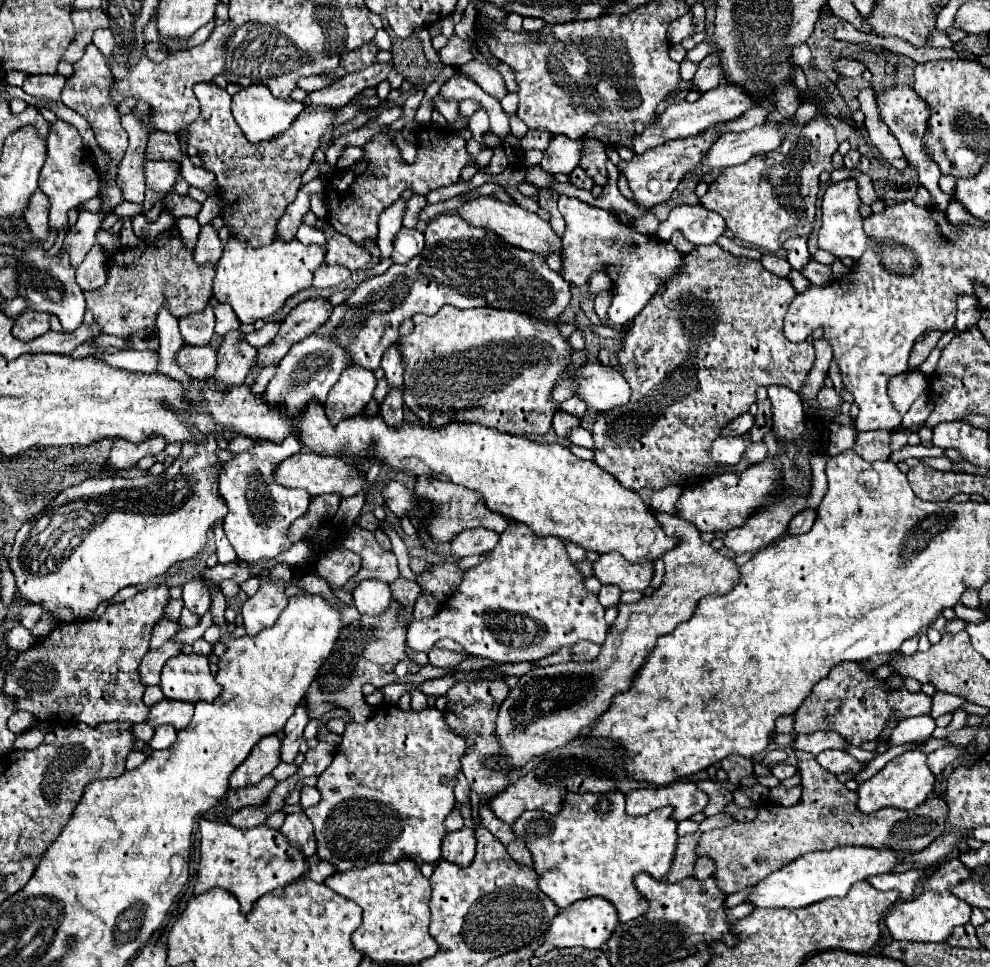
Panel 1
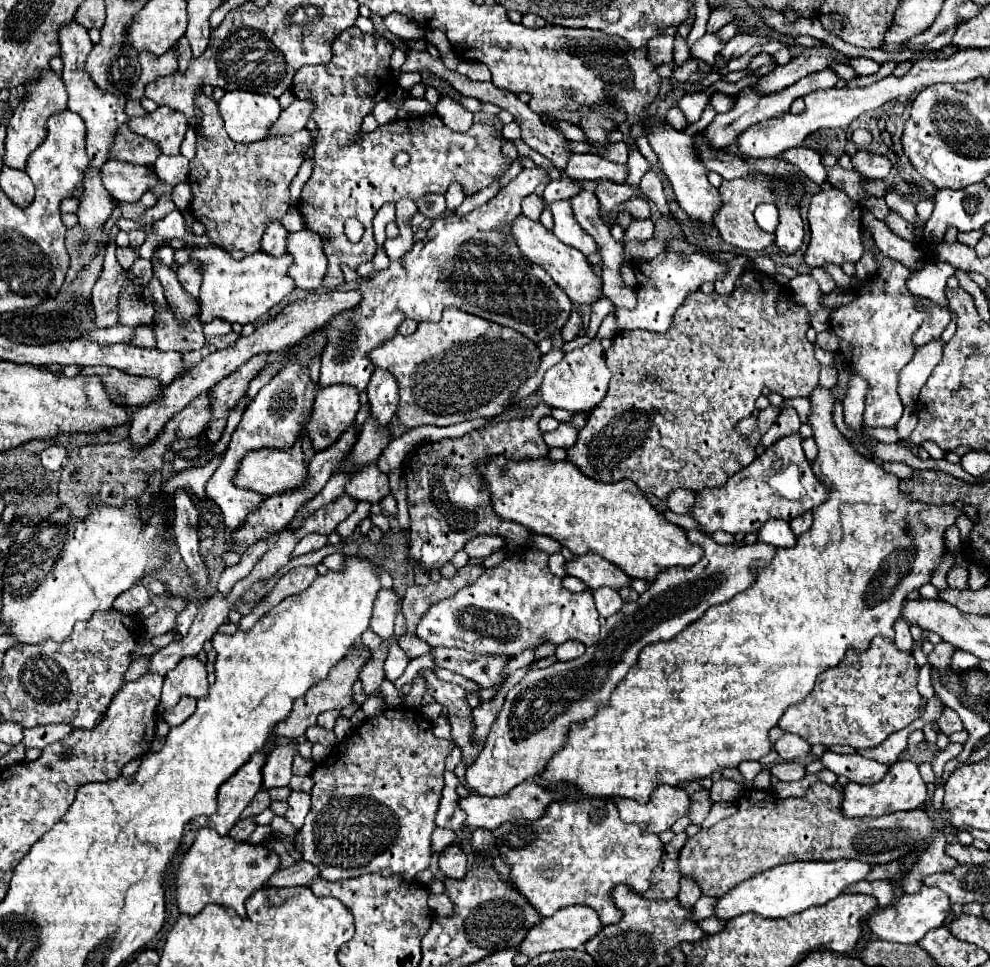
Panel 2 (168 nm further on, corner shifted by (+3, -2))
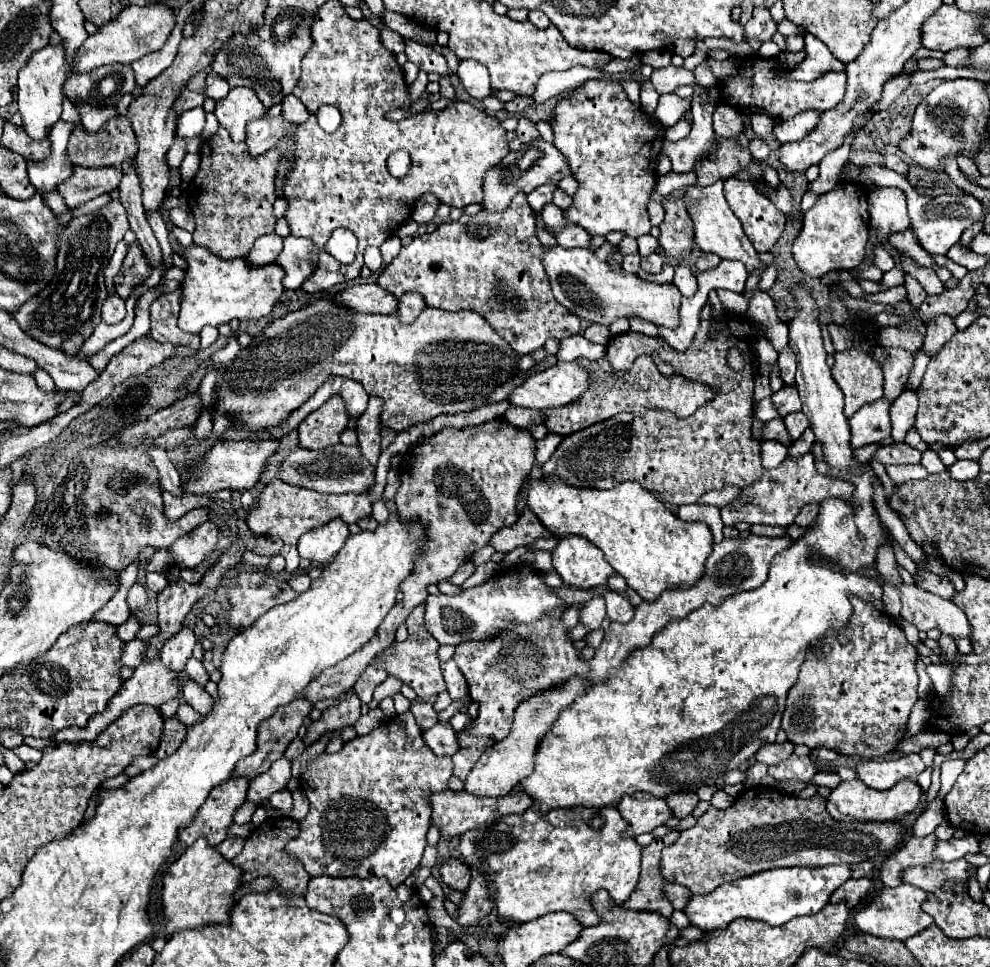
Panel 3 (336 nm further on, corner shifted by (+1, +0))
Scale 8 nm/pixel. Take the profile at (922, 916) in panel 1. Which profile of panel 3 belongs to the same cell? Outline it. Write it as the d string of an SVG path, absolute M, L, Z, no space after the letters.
M900 884L896 888L886 888L884 886L882 892L870 900L868 906L864 906L862 910L856 912L854 922L866 934L872 934L872 936L878 936L878 938L892 938L892 940L904 942L906 938L914 936L916 932L922 932L924 928L928 928L934 922L932 916L926 914L920 908L922 902L926 900L926 896L928 896L928 892L922 892L920 888L914 888L910 884Z

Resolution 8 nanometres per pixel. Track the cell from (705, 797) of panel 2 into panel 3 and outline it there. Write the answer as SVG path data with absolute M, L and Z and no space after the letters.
M680 792L680 794L668 796L666 804L676 818L684 818L684 816L690 816L692 810L696 808L698 796L696 796L696 792Z

